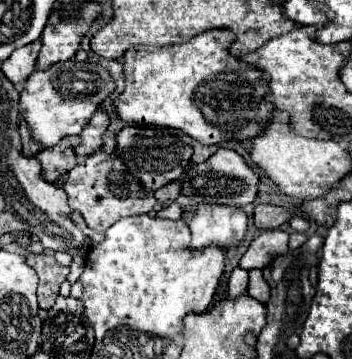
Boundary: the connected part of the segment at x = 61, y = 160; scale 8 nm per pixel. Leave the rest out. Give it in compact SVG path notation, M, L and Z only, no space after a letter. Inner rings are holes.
M66 137L58 145L50 149L42 149L36 159L42 163L42 177L50 183L58 181L58 177L66 175L76 165L76 155L72 151L76 137Z

